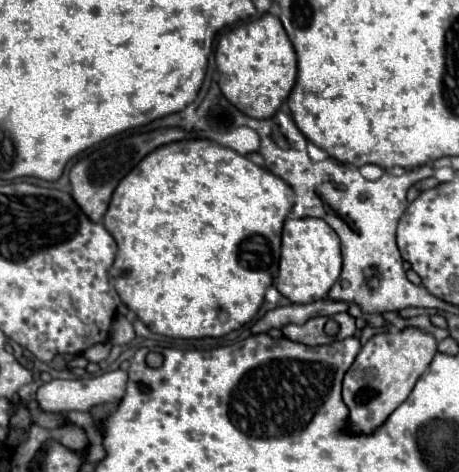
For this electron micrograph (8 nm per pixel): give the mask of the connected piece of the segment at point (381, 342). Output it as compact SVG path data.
M403 328L399 332L375 334L359 352L343 380L343 400L349 408L351 432L369 434L377 430L387 416L409 396L417 378L427 370L437 352L433 334L421 328Z

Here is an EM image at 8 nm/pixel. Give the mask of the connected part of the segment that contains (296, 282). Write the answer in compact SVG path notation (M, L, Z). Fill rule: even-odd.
M287 218L283 226L283 248L275 288L293 304L311 304L327 298L341 274L341 246L335 230L321 218Z

